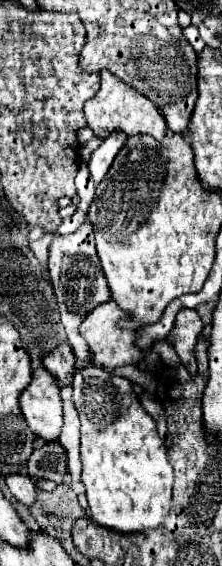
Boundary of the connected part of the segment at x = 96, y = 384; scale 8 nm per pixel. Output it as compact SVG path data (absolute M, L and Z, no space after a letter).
M102 367L80 369L72 385L74 405L82 421L82 483L92 511L90 519L122 533L162 525L170 511L174 469L168 461L168 449L158 435L156 421L140 405L130 381L110 375Z

